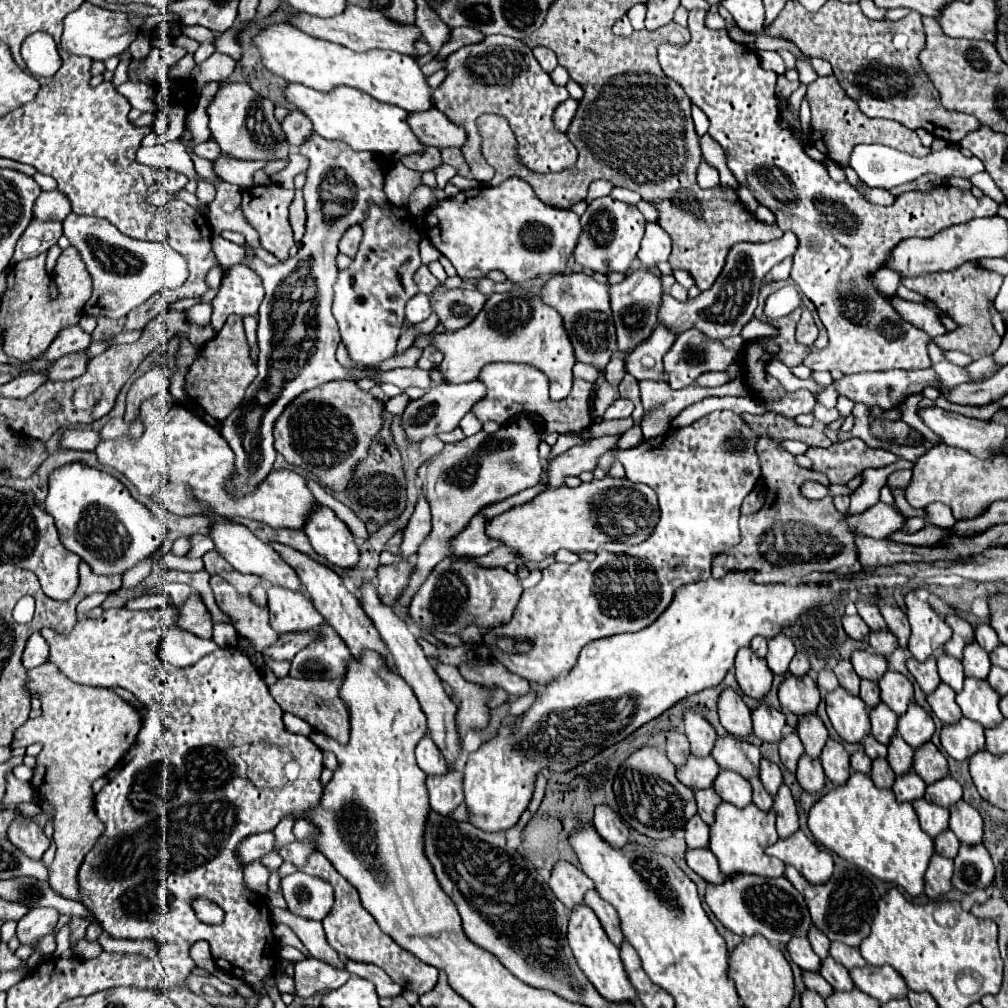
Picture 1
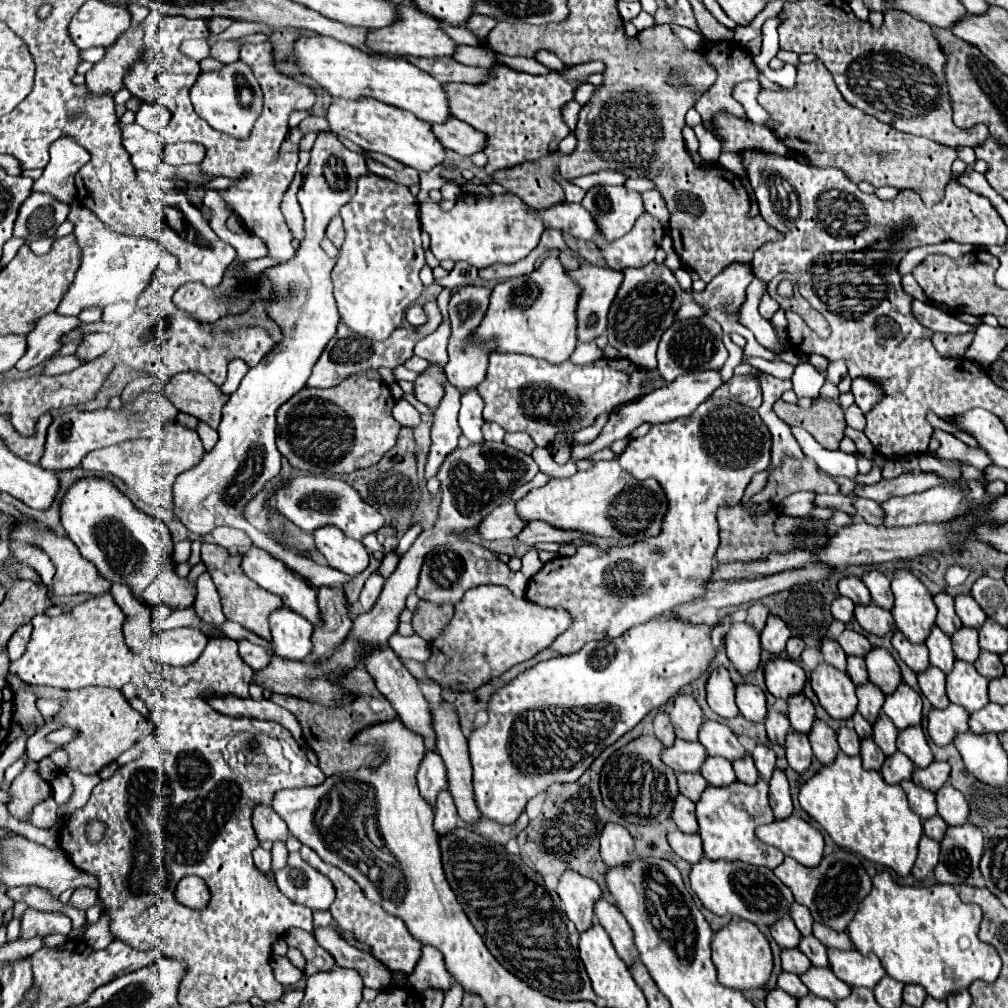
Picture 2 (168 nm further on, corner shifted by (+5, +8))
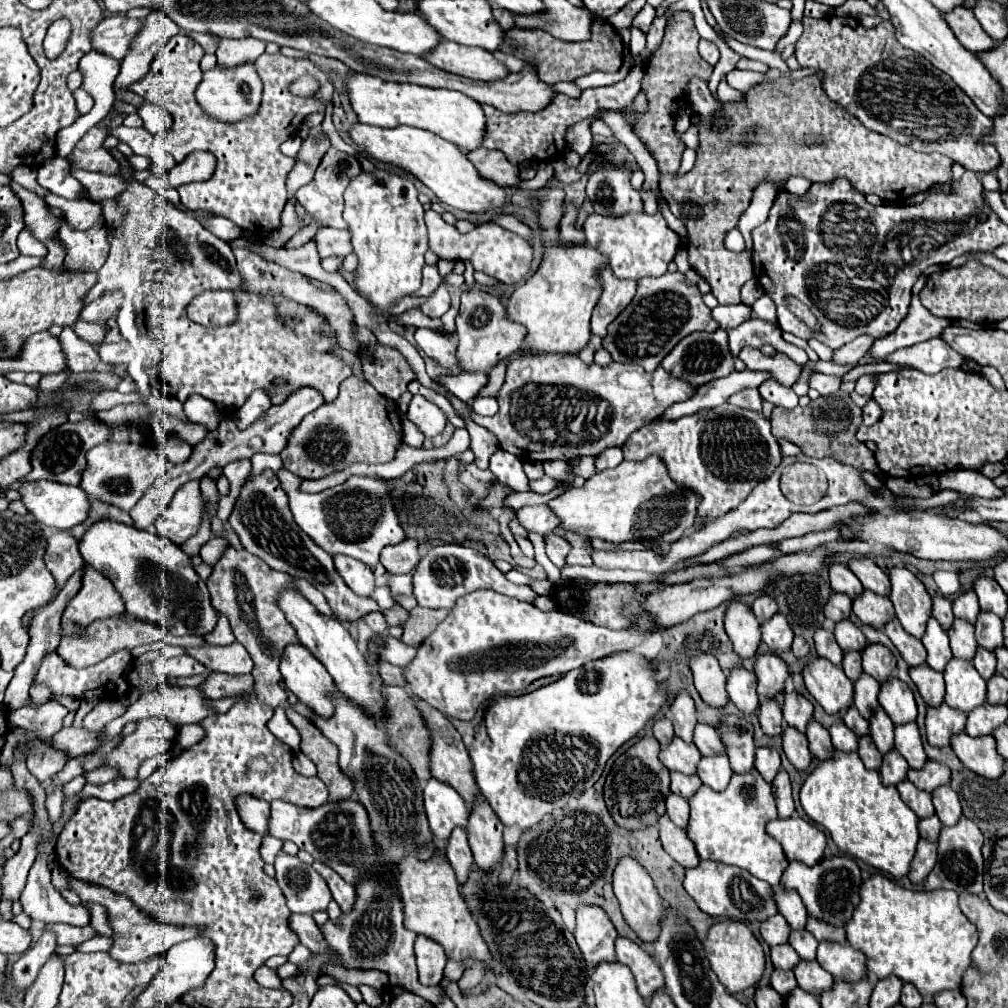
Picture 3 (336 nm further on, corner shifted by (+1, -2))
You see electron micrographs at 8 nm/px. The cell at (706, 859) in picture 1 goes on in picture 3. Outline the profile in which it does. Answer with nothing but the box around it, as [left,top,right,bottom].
[660,816,700,868]

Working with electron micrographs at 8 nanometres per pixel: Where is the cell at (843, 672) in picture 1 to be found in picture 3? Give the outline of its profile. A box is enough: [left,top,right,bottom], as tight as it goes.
[814,628,844,666]

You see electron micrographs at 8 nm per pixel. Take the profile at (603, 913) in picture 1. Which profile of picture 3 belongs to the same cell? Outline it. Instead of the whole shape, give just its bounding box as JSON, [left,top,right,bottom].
[616,936,664,1000]

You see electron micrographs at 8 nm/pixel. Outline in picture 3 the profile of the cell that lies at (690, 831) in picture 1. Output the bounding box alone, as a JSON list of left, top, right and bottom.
[666,794,690,828]

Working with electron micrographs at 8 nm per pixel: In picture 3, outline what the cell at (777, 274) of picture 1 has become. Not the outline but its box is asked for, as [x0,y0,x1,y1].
[712,302,752,330]

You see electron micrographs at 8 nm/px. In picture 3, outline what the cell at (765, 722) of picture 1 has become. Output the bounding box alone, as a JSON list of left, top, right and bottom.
[728,668,760,714]

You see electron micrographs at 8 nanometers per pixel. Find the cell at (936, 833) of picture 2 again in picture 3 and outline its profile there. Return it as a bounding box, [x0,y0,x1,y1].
[918,816,942,842]

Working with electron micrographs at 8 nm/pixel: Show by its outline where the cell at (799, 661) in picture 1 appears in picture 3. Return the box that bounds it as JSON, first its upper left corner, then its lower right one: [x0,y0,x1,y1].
[792,636,810,660]

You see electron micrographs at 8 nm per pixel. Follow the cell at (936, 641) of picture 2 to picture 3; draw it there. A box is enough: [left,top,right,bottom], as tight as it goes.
[922,618,954,672]

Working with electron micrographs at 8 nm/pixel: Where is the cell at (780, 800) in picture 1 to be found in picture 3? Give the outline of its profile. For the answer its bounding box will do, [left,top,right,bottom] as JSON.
[772,768,794,818]

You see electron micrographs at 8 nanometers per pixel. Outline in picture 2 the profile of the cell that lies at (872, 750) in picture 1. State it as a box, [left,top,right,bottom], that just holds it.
[852,712,872,738]

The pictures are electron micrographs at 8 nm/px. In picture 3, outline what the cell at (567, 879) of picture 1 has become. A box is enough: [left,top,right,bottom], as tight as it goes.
[576,904,616,968]

